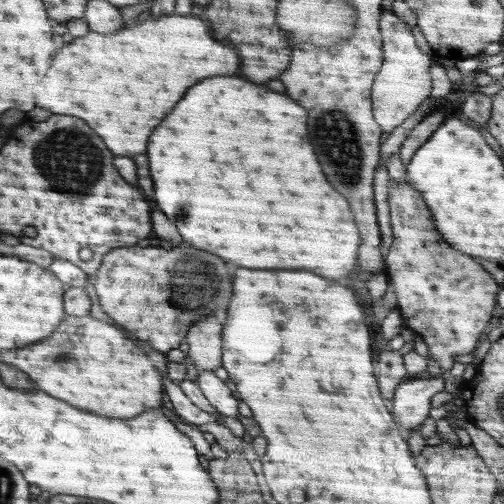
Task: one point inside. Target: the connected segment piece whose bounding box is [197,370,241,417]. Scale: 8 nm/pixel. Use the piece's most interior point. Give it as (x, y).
(220, 394)

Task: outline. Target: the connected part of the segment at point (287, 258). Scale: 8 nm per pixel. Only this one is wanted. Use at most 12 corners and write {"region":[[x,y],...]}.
{"region":[[202,80],[156,198],[244,268],[358,269],[364,232],[294,100]]}

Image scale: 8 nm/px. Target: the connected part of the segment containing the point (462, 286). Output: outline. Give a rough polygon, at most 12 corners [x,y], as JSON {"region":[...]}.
{"region":[[405,175],[387,278],[443,372],[472,353],[498,286],[448,246]]}

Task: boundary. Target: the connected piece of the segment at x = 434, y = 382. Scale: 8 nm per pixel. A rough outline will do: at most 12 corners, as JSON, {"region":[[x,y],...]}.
{"region":[[438,375],[414,376],[395,392],[392,412],[414,430],[428,418],[432,397],[445,389]]}

